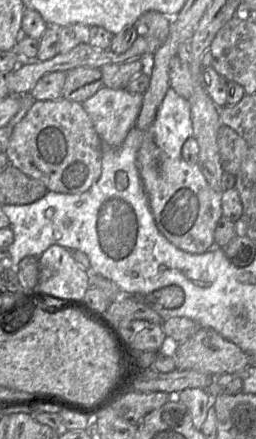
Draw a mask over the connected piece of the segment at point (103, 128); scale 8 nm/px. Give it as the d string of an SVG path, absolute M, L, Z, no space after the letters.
M103 86L94 96L82 103L83 108L89 115L93 126L106 147L120 147L128 132L136 124L142 108L143 94L131 93L127 89L113 89Z

